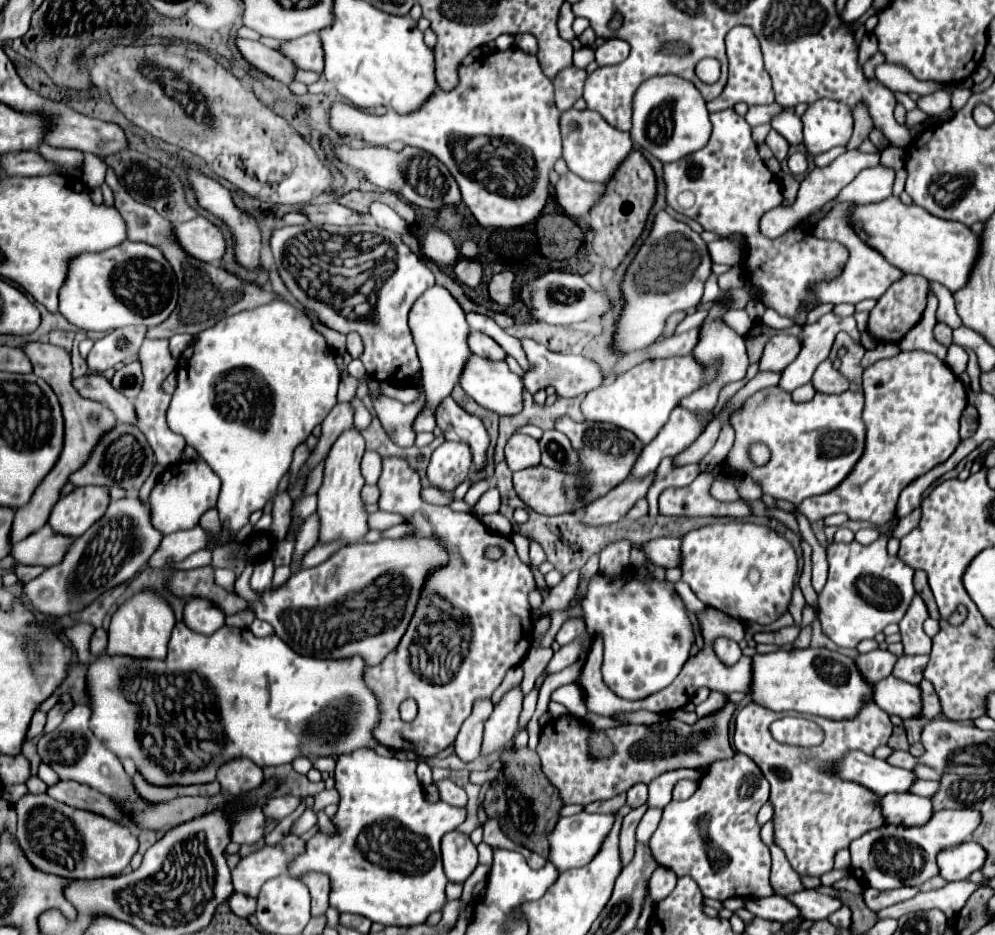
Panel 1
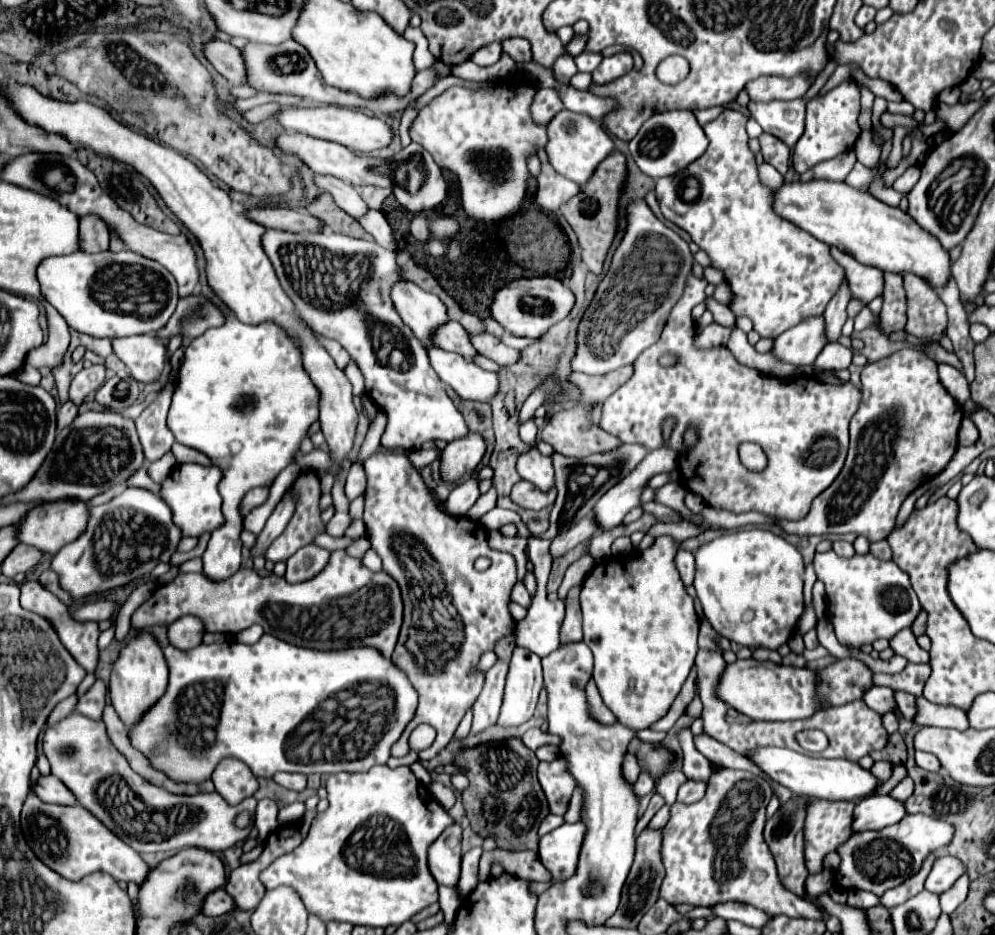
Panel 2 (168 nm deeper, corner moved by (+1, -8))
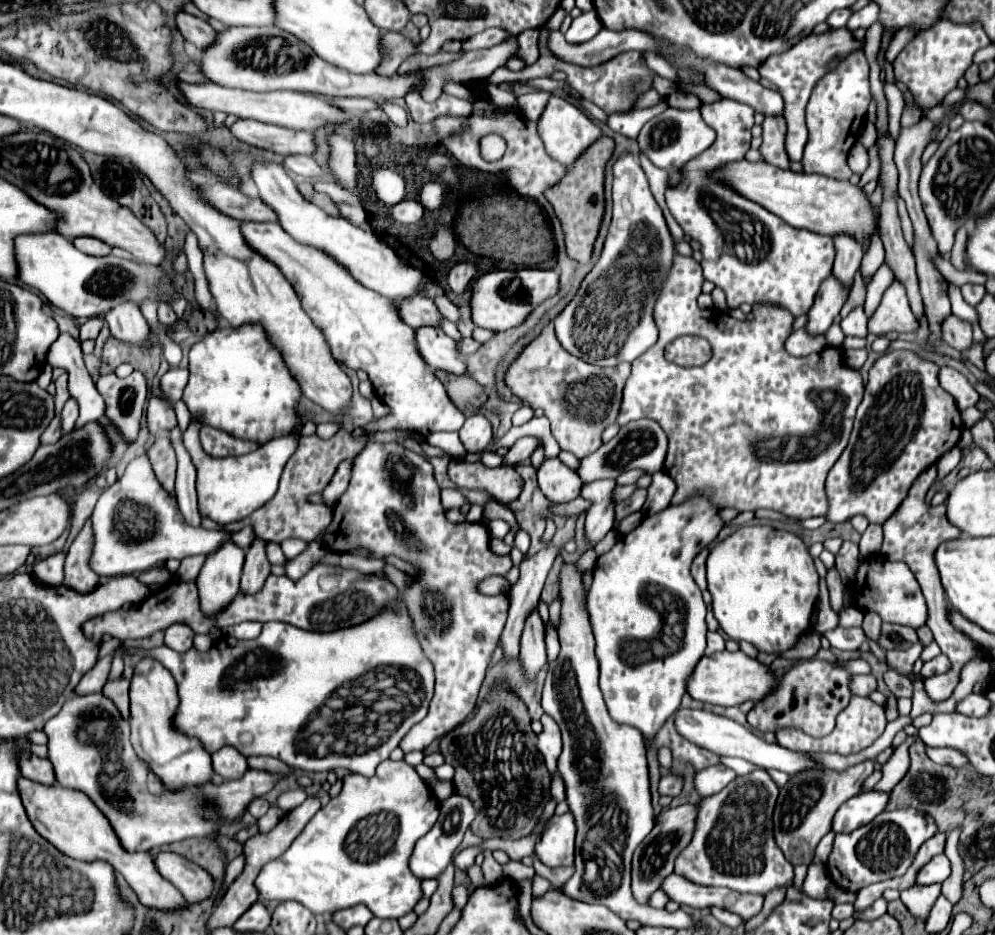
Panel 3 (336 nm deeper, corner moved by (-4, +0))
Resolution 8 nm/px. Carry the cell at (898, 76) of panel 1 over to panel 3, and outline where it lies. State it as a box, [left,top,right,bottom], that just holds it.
[826,8,852,28]

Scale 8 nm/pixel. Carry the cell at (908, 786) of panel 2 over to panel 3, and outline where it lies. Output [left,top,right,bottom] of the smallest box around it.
[874,738,912,792]

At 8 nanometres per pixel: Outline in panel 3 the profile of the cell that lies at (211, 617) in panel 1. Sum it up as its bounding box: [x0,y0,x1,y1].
[164,624,194,652]

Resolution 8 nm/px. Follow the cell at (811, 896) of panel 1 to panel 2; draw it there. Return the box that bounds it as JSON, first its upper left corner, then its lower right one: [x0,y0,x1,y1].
[661,768,823,918]

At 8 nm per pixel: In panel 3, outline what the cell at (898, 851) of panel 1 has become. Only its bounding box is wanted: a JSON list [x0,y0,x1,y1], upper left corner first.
[828,808,938,892]

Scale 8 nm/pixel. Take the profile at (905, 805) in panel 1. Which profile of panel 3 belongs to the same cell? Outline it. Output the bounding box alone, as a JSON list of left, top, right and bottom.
[832,792,888,832]

